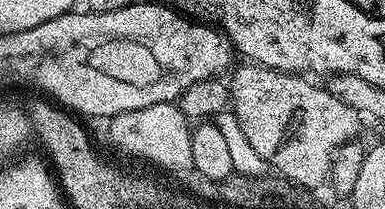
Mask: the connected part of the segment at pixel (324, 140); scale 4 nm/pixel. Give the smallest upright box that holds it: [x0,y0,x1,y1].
[229,64,361,188]

